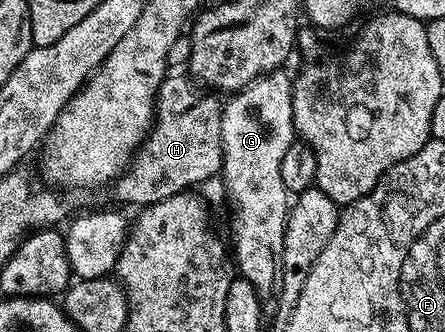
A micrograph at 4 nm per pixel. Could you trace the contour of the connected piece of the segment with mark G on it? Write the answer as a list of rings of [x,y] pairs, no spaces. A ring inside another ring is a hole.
[[[279,68],[270,74],[261,74],[255,82],[248,84],[243,90],[237,91],[234,98],[222,107],[222,172],[220,182],[226,185],[226,194],[234,201],[234,246],[232,242],[232,254],[236,259],[236,270],[241,277],[244,277],[256,288],[258,299],[262,301],[263,315],[277,315],[280,310],[280,299],[282,297],[282,253],[284,252],[284,232],[286,231],[286,215],[288,213],[288,192],[284,188],[284,179],[280,176],[280,166],[284,161],[284,152],[296,140],[294,133],[294,121],[292,120],[292,92],[294,84],[291,75],[286,75],[285,69]]]

